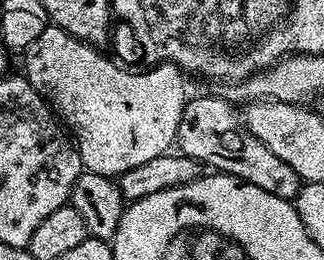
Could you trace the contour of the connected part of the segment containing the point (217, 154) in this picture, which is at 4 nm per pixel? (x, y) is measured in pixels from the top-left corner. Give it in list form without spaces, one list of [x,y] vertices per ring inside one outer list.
[[[216,94],[197,96],[194,100],[192,97],[179,118],[175,144],[180,155],[191,157],[206,169],[239,178],[243,184],[259,186],[259,190],[267,190],[267,194],[275,194],[275,198],[296,201],[303,183],[301,176],[295,174],[283,158],[267,150],[267,146],[247,130],[242,113],[233,108],[236,107],[230,101]]]

